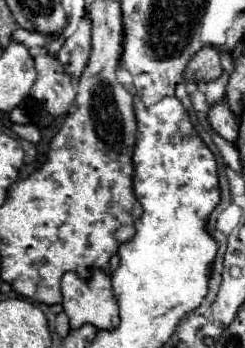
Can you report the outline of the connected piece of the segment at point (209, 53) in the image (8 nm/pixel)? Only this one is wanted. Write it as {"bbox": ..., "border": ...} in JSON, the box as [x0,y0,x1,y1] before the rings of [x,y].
{"bbox":[183,46,223,82],"border":[[[205,46],[191,58],[183,76],[187,82],[209,82],[219,78],[221,74],[223,74],[223,68],[221,68],[219,52],[211,46]]]}

